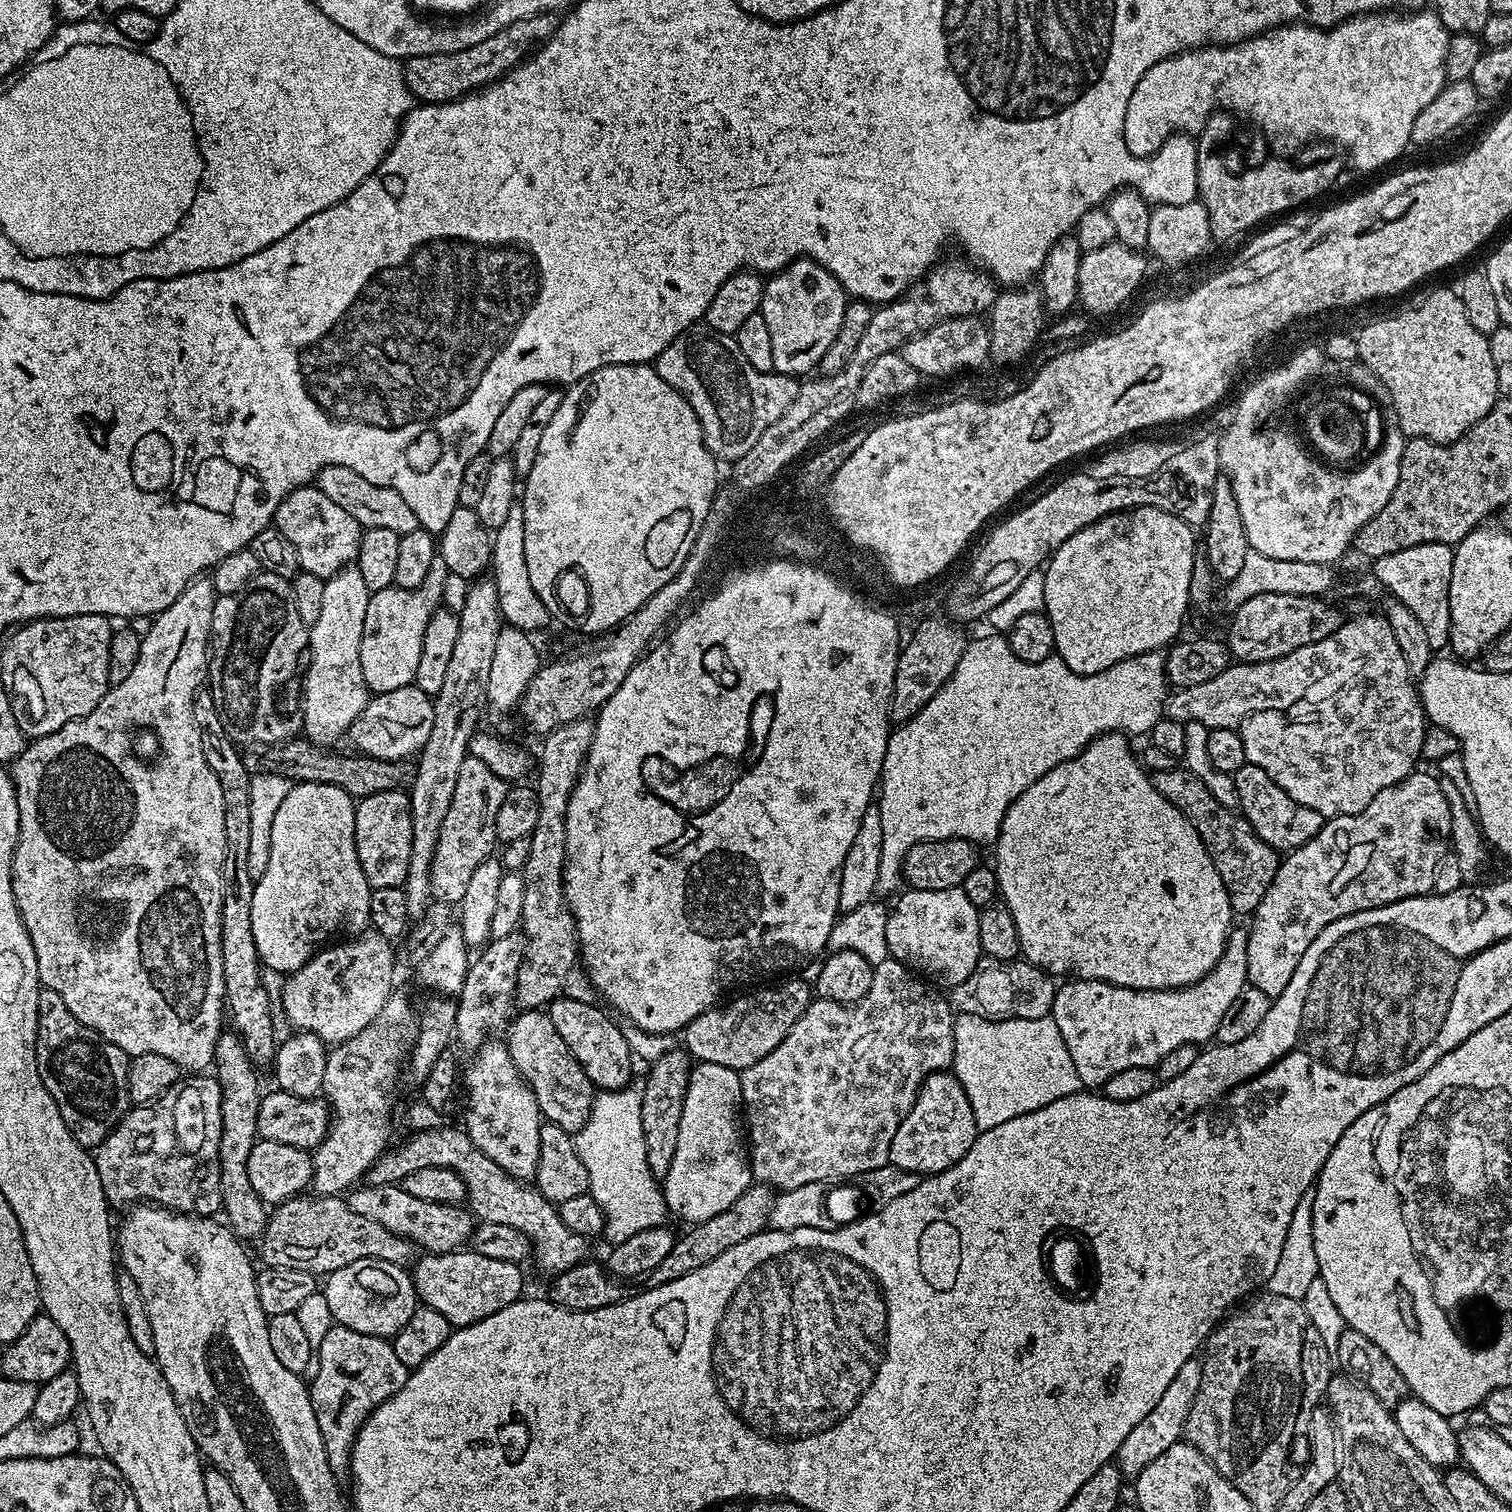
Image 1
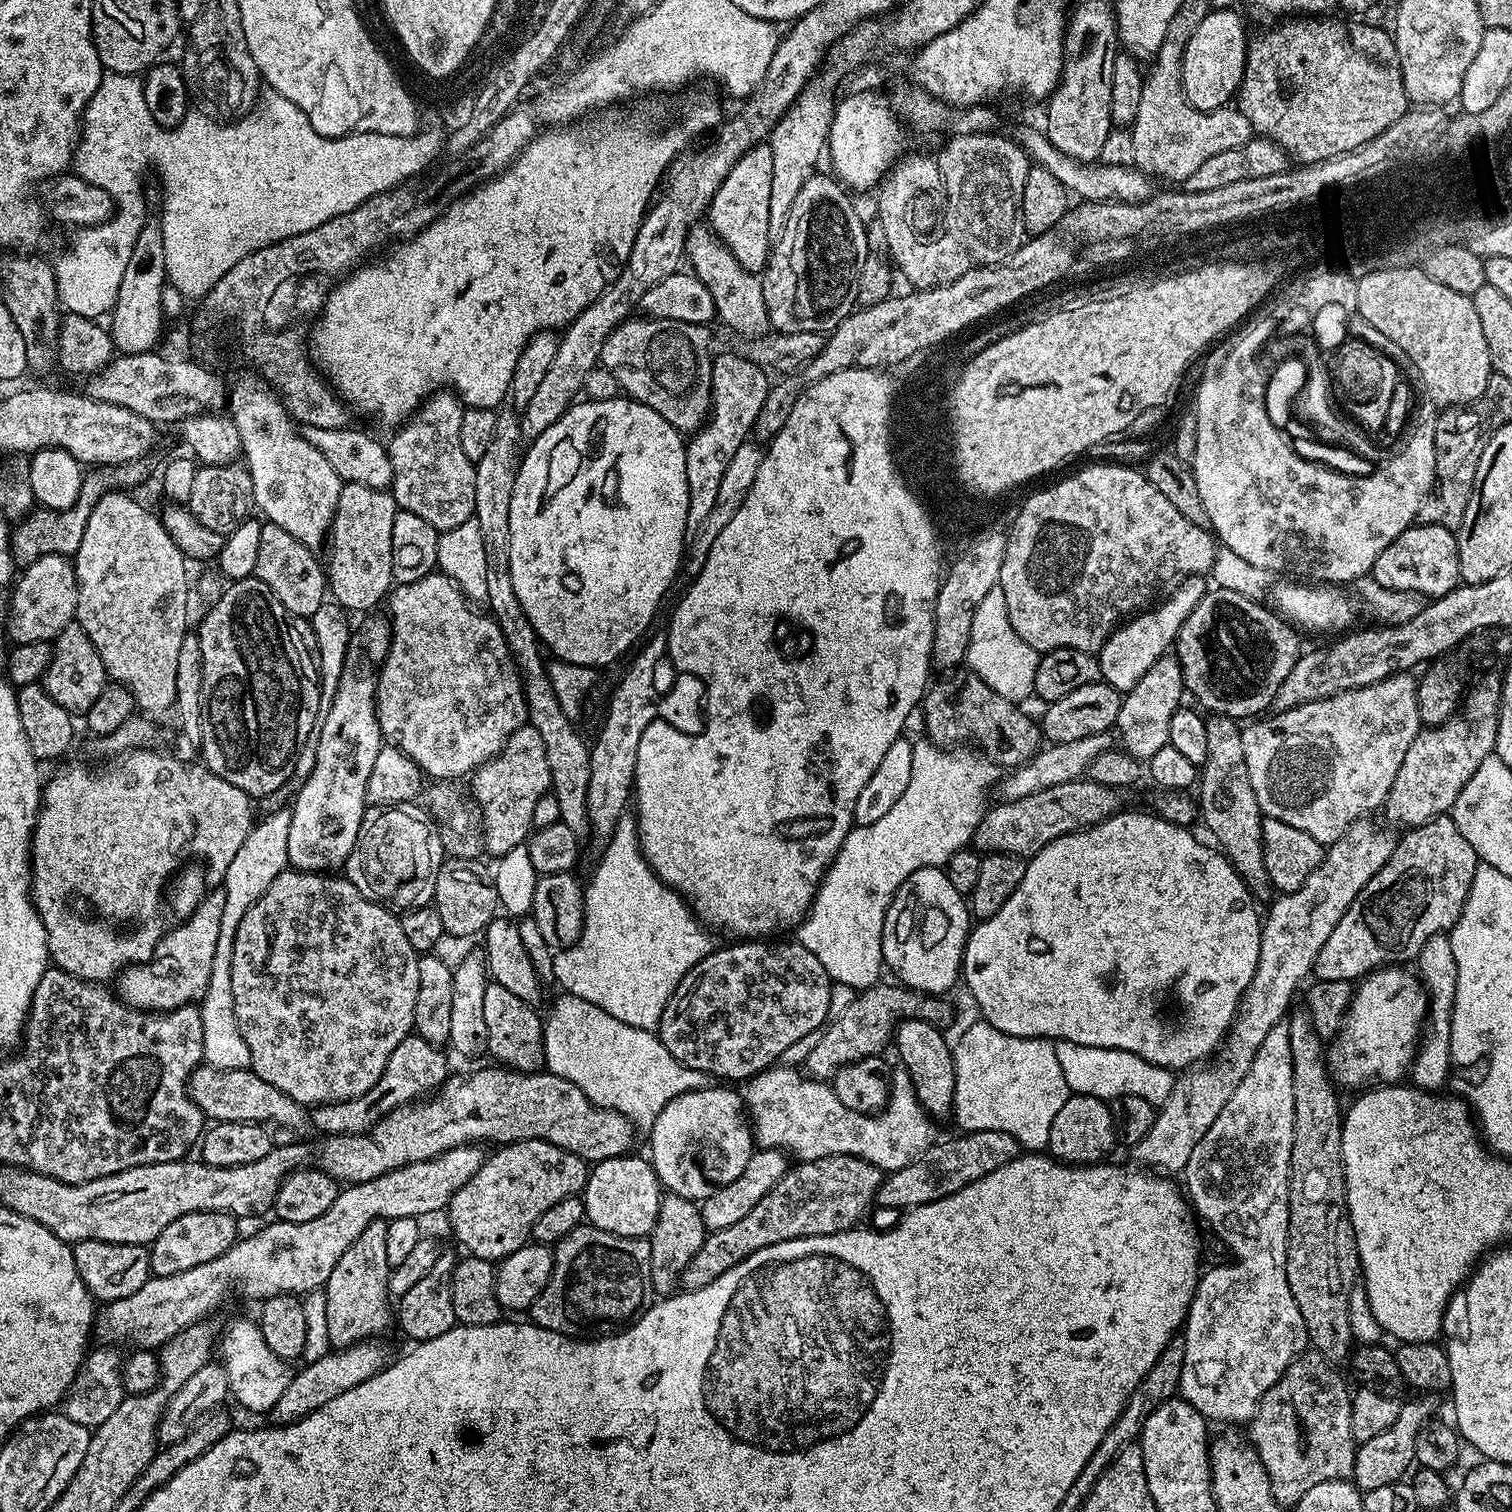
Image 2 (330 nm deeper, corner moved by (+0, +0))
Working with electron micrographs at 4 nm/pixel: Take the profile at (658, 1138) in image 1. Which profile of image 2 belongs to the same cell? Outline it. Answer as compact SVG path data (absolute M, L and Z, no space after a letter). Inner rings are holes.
M668 1192L661 1195L658 1206L658 1222L654 1222L654 1230L647 1237L650 1246L650 1274L652 1275L652 1291L657 1297L671 1296L677 1291L680 1275L690 1266L694 1254L702 1246L706 1229L702 1222L700 1205L697 1201L682 1198L679 1192Z

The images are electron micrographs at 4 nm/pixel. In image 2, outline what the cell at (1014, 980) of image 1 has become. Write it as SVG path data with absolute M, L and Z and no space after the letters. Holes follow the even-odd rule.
M877 982L871 988L857 991L854 1002L815 1037L816 1045L808 1052L806 1072L809 1077L828 1082L842 1066L881 1055L883 1048L893 1043L896 1026L902 1020L925 1020L937 1026L951 1022L952 1008L944 1001L947 999L936 994L921 995L896 982L884 983Z

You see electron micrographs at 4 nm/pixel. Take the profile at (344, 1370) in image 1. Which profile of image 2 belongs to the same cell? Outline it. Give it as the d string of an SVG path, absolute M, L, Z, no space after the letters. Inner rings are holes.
M374 1220L350 1242L346 1254L338 1258L338 1266L334 1266L334 1274L330 1274L327 1284L322 1291L326 1298L326 1326L330 1326L330 1342L332 1348L343 1350L357 1344L360 1340L379 1337L379 1332L384 1332L388 1328L388 1323L393 1323L394 1312L388 1309L390 1297L388 1295L388 1281L390 1279L390 1269L386 1258L386 1230L387 1220Z

